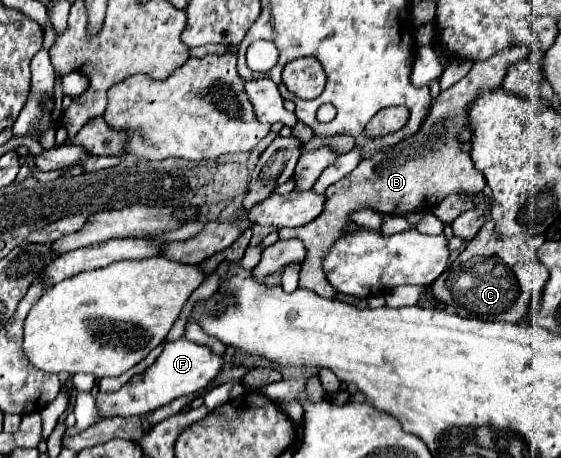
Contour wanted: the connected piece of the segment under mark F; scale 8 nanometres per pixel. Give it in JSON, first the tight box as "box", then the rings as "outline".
{"box":[96,338,222,418],"outline":[[[178,338],[174,342],[166,342],[162,354],[156,358],[152,366],[148,366],[142,374],[134,376],[128,384],[124,384],[116,392],[98,392],[96,394],[96,406],[100,418],[114,418],[114,416],[144,416],[174,398],[194,394],[202,390],[208,382],[214,380],[214,376],[222,368],[222,356],[212,354],[208,348],[194,344],[186,338]]]}

